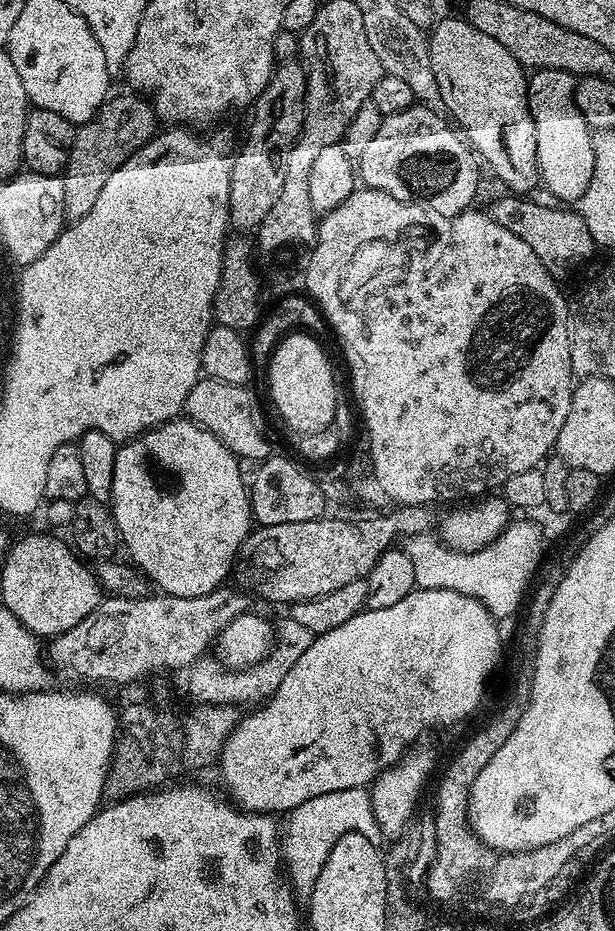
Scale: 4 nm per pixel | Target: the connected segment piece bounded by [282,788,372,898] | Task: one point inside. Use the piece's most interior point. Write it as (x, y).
(309, 834)

